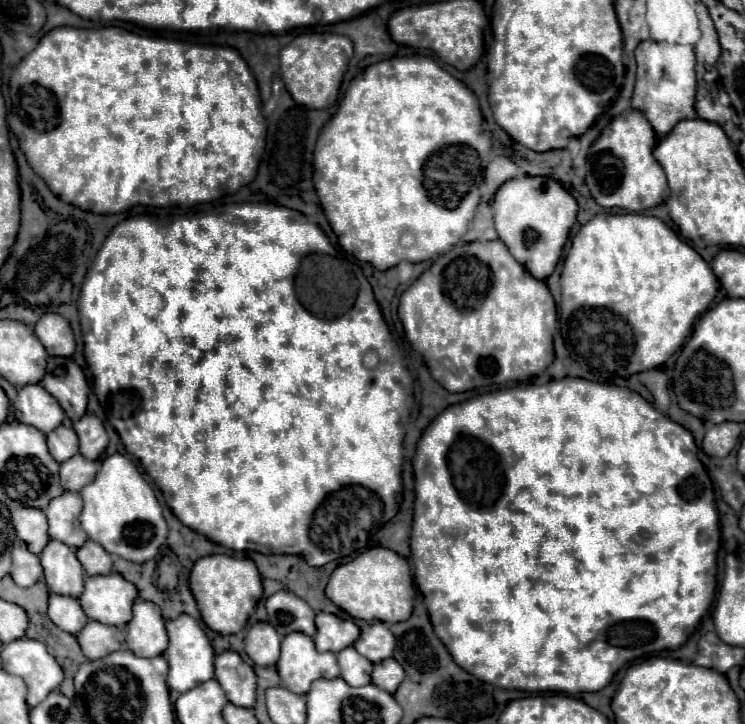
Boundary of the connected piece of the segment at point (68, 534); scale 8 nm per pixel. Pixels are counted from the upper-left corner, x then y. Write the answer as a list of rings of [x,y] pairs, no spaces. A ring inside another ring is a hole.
[[[63,492],[59,498],[51,500],[45,510],[49,522],[49,536],[71,548],[81,548],[87,542],[87,534],[79,524],[79,514],[83,500],[75,492]]]

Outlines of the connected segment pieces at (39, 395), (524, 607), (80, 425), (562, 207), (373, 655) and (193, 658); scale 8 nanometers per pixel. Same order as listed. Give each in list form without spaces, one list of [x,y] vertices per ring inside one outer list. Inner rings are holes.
[[[31,384],[19,390],[19,398],[15,402],[15,418],[47,434],[51,428],[57,428],[63,422],[65,412],[41,384]]]
[[[583,378],[513,386],[479,395],[449,406],[425,428],[413,460],[417,498],[411,530],[411,564],[415,582],[425,596],[423,602],[431,624],[449,648],[455,664],[475,678],[505,690],[581,694],[605,688],[627,662],[647,658],[659,650],[675,650],[687,642],[714,601],[721,532],[711,478],[699,462],[693,436],[683,432],[687,429],[657,412],[637,392]]]
[[[85,414],[83,420],[73,422],[73,430],[79,436],[79,452],[83,456],[87,456],[89,460],[97,460],[105,452],[109,436],[105,432],[103,422],[97,416]]]
[[[521,176],[507,180],[493,198],[495,230],[509,252],[519,260],[537,280],[547,280],[569,238],[569,230],[577,218],[575,198],[555,180],[541,176]]]
[[[373,622],[361,630],[361,636],[355,642],[355,648],[361,656],[365,656],[373,664],[377,664],[393,654],[395,636],[389,628],[385,628],[383,622]]]
[[[181,614],[175,620],[167,620],[167,632],[169,632],[169,648],[163,652],[163,656],[169,662],[169,676],[167,676],[169,688],[183,694],[183,692],[211,680],[215,676],[215,666],[213,666],[215,652],[213,652],[209,638],[201,630],[199,622],[195,618],[191,618],[189,614]]]

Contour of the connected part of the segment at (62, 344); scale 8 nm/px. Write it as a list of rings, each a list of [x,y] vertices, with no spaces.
[[[41,316],[41,320],[35,324],[35,336],[41,340],[49,356],[71,358],[75,352],[75,338],[69,322],[63,316]]]

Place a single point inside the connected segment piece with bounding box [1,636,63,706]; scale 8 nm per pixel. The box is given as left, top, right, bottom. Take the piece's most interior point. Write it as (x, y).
(28, 659)

